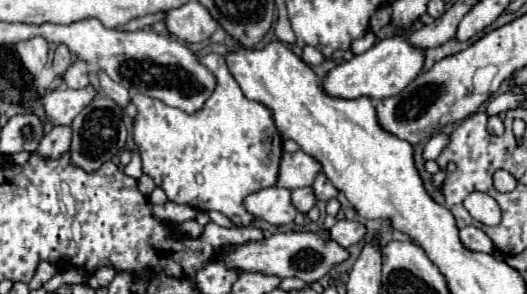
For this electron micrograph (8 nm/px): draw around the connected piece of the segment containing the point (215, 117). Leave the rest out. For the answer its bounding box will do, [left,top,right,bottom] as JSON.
[133,54,281,226]

